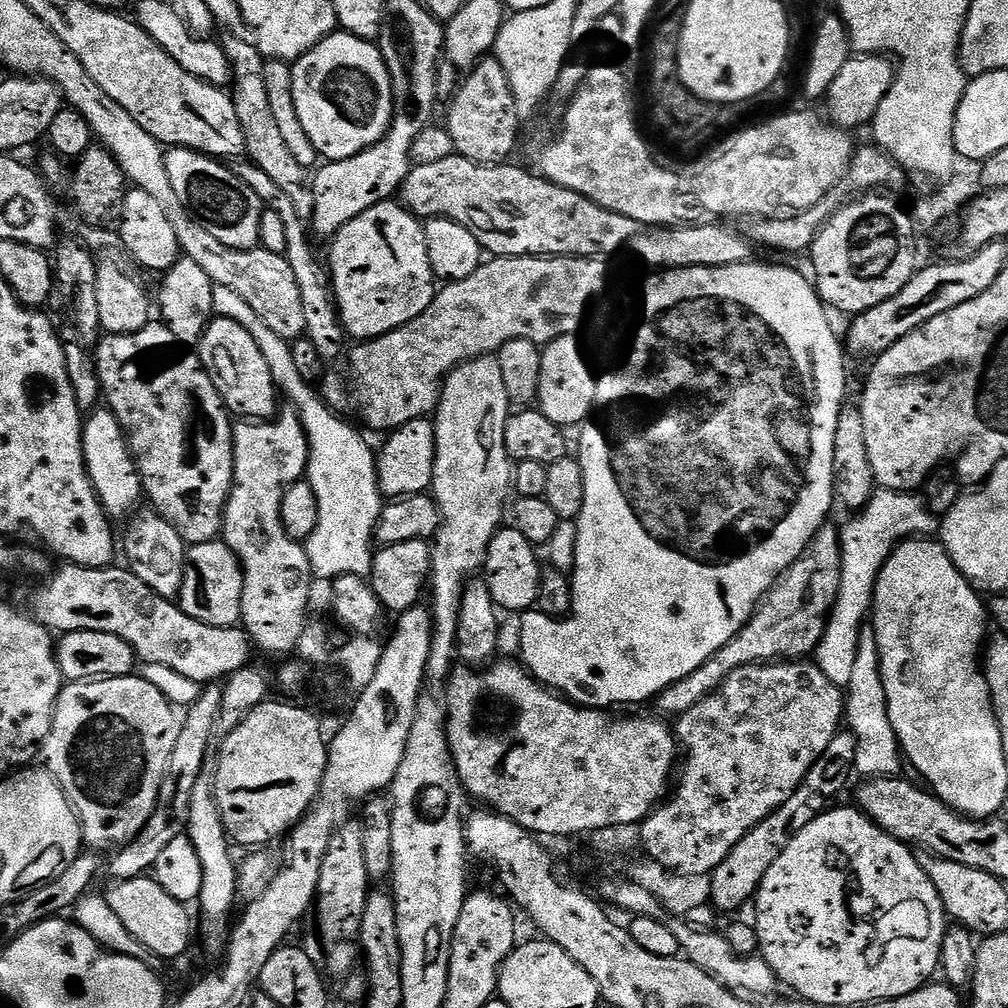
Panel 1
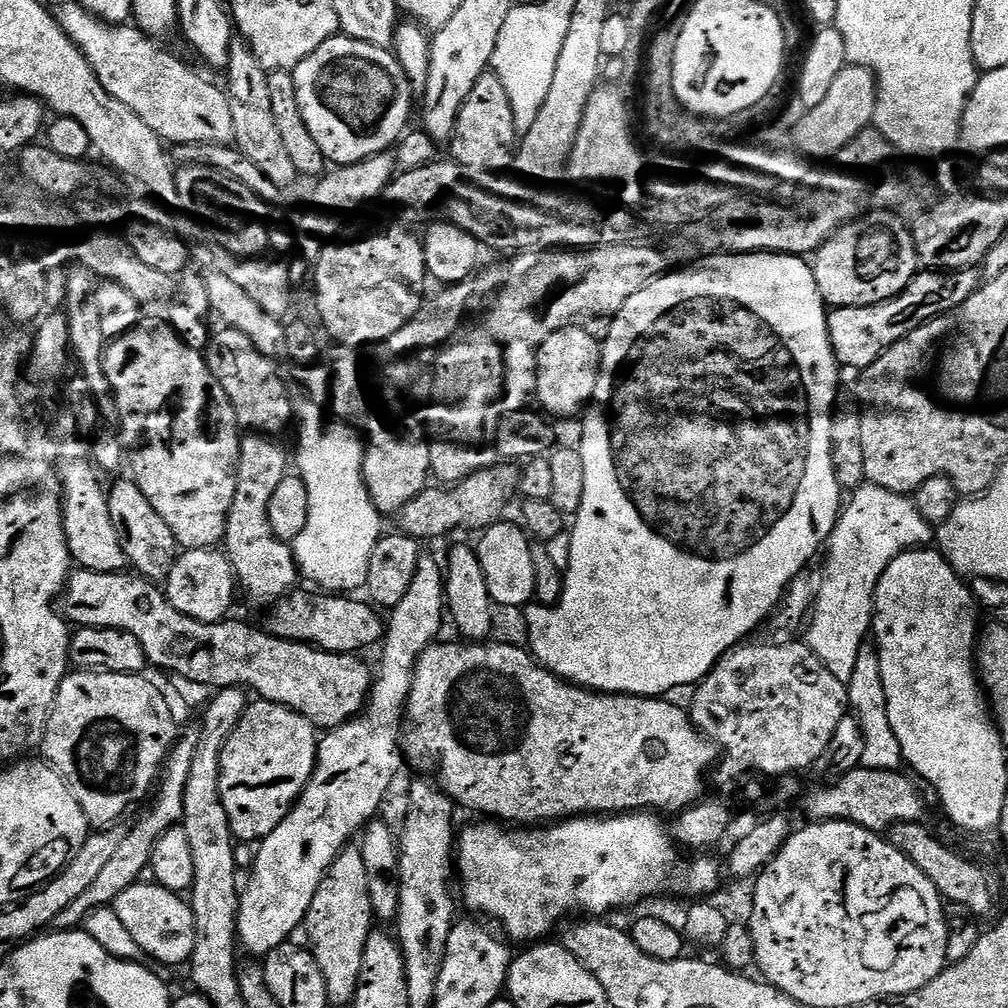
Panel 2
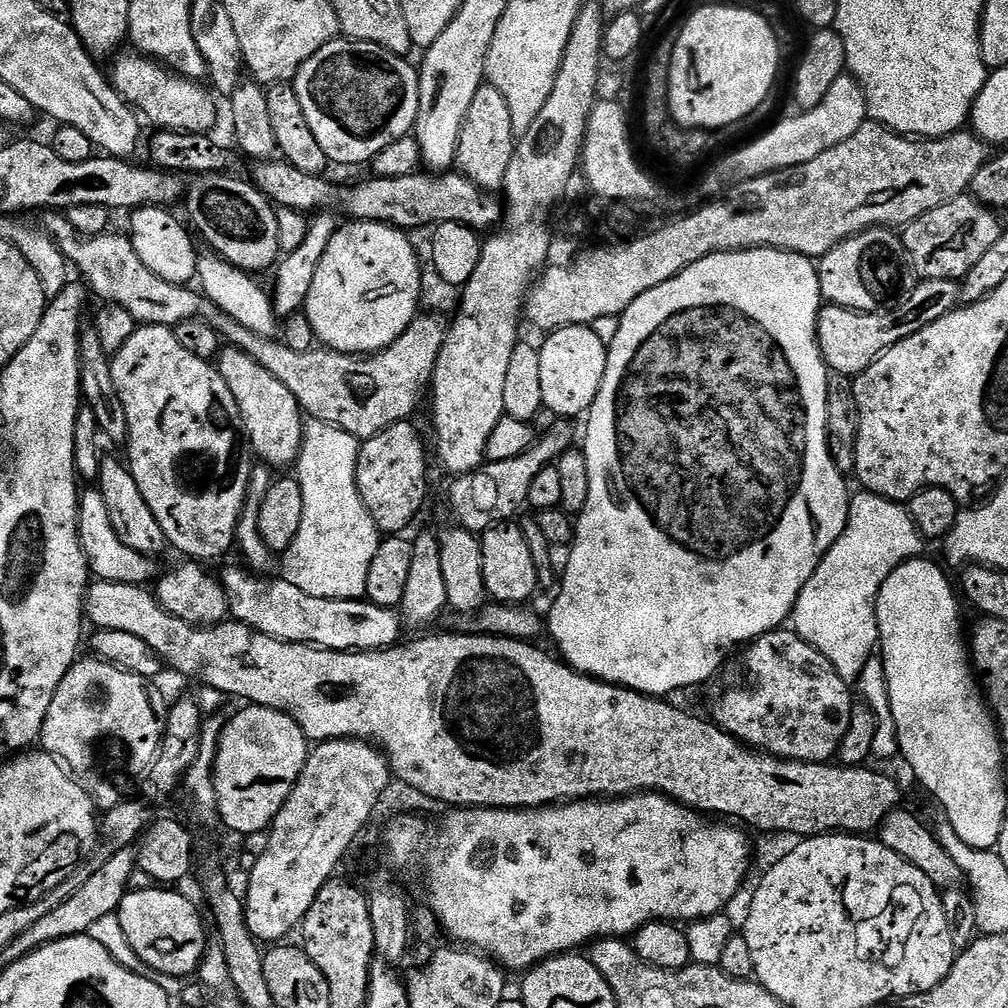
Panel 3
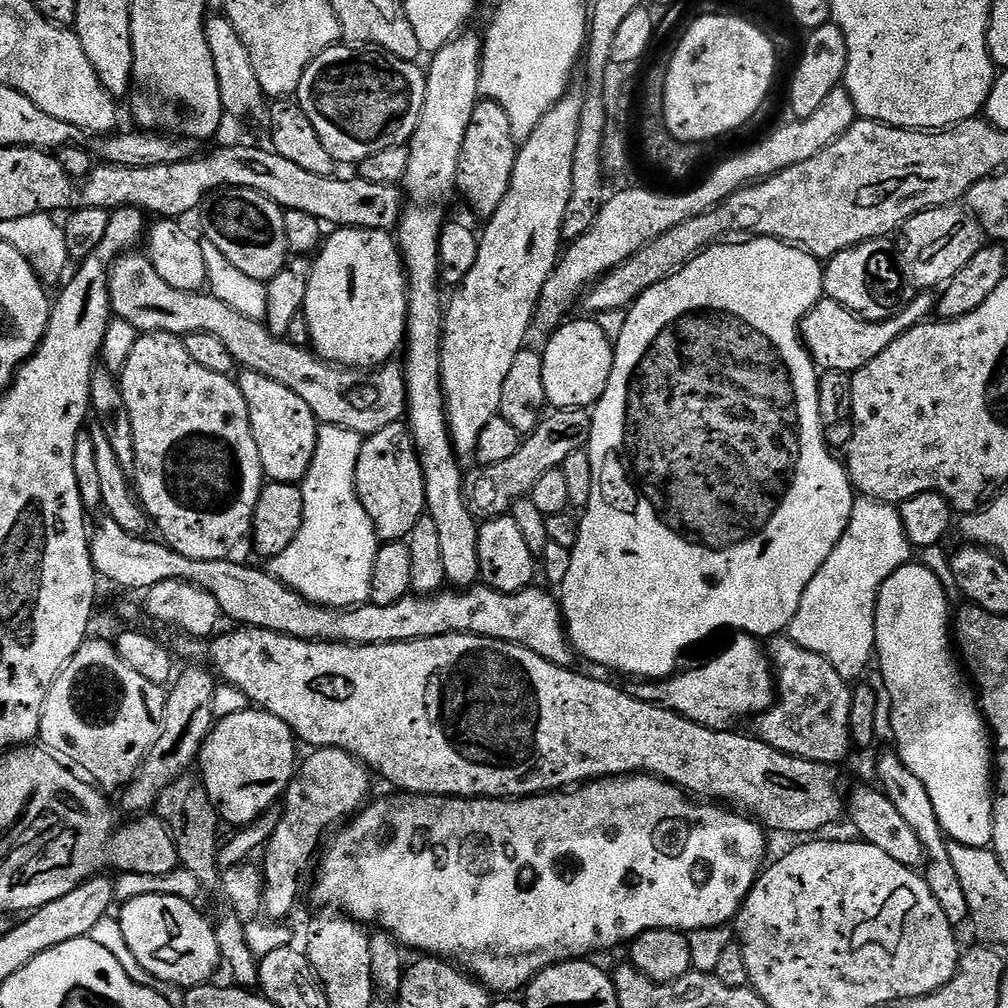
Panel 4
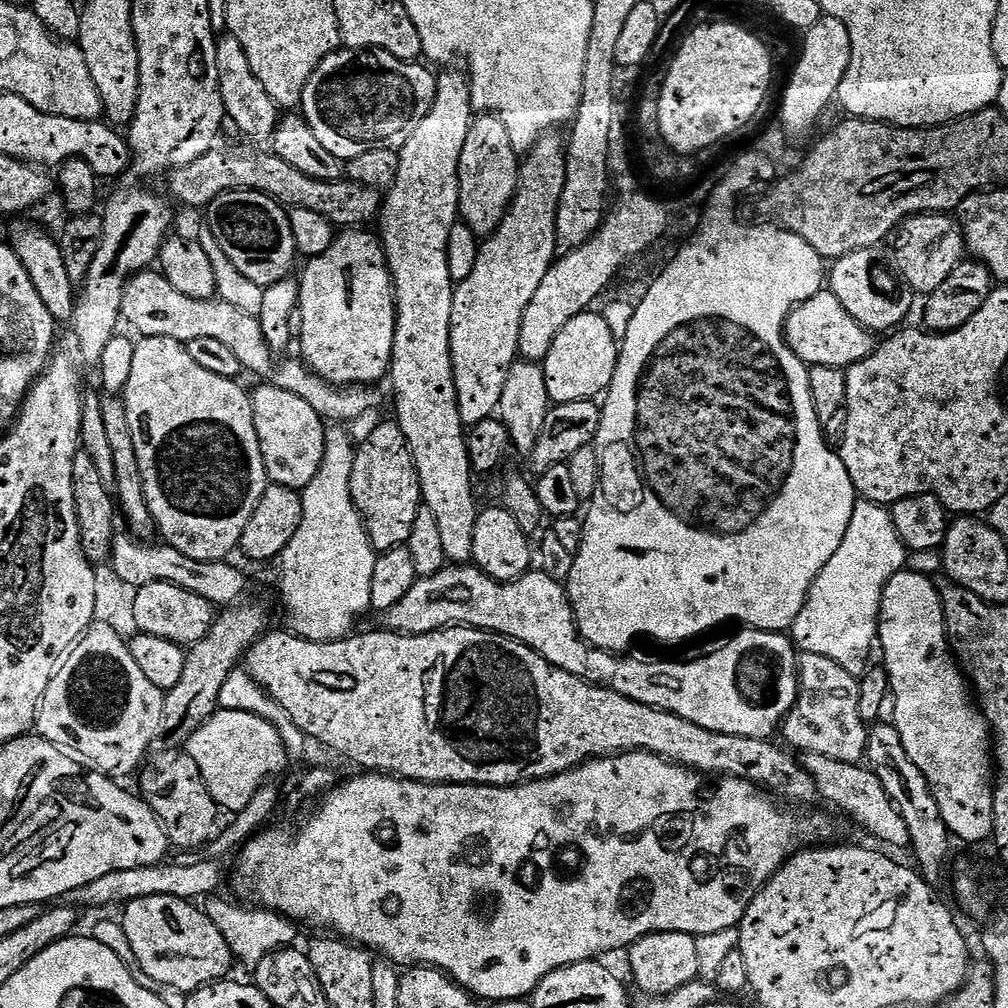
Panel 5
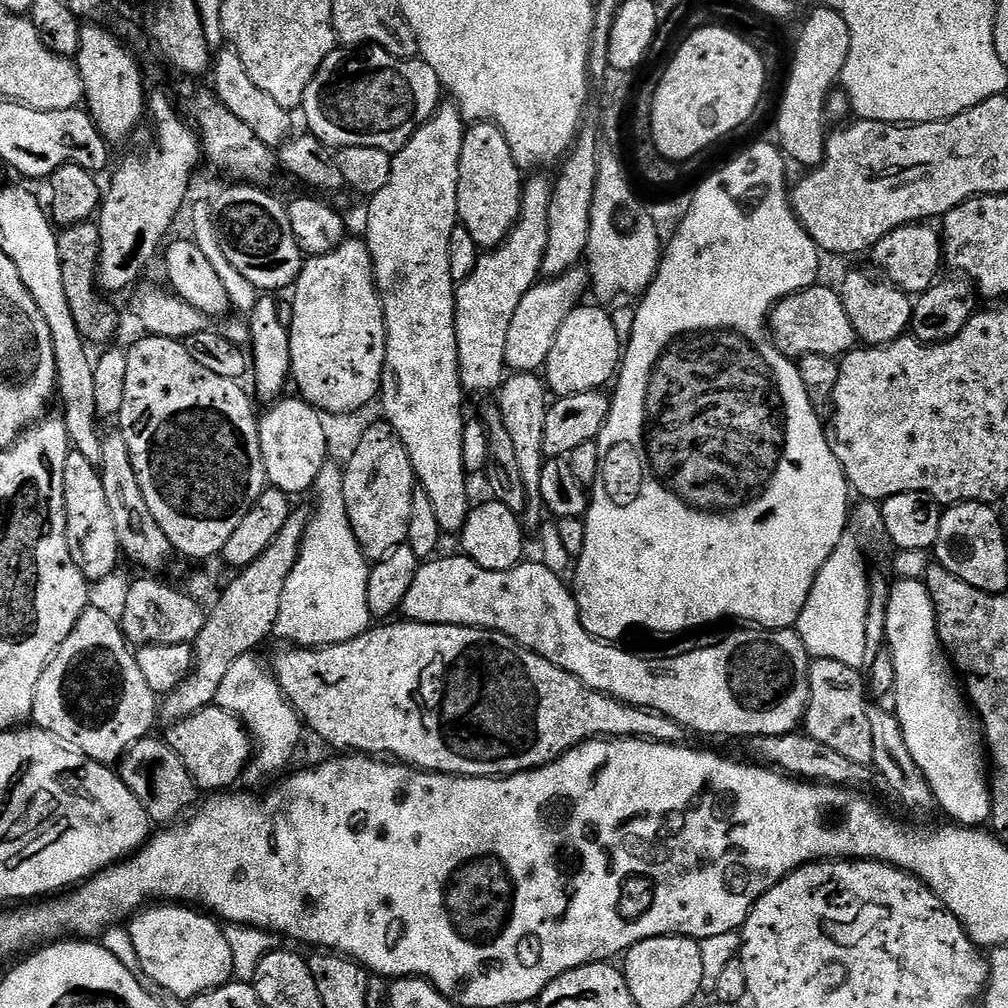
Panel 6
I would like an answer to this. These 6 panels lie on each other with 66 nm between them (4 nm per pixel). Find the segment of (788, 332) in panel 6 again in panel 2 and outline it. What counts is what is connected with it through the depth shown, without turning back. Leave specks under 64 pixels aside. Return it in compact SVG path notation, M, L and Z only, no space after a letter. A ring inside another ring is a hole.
M972 270L963 272L921 271L912 277L905 292L892 300L869 308L832 308L828 312L828 337L836 363L841 369L868 368L882 358L896 343L939 316L953 315L981 287L982 280Z

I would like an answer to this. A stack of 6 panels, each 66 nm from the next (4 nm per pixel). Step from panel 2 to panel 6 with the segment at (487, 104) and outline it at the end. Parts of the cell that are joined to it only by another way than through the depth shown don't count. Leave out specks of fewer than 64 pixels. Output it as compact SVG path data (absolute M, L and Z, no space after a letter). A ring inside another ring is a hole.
M476 122L465 131L462 158L458 162L458 220L463 228L470 230L470 238L474 238L481 250L499 248L518 222L526 183L525 177L520 176L522 169L514 162L510 142L506 142L506 134L502 134L497 124Z

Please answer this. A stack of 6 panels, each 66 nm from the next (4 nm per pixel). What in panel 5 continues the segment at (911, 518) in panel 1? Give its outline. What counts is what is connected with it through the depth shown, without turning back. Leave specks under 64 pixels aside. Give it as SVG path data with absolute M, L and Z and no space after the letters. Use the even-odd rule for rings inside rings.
M860 498L857 499L854 510L852 511L852 517L850 518L850 526L846 530L846 538L842 538L842 542L834 550L834 554L830 558L830 562L826 562L826 566L822 566L822 570L818 574L818 578L812 583L812 588L808 592L806 602L802 606L802 610L798 614L798 618L790 629L790 635L799 651L801 653L809 652L810 654L818 654L822 658L830 658L830 662L838 662L838 666L842 666L842 670L846 670L850 675L857 678L865 675L870 667L870 661L868 659L872 656L872 648L874 652L874 645L878 640L878 629L880 626L880 603L884 597L884 588L890 582L892 576L897 576L898 573L905 571L906 565L904 564L910 557L909 549L905 548L904 544L900 540L898 530L894 530L894 522L892 521L891 511L883 504L875 504L869 500Z

